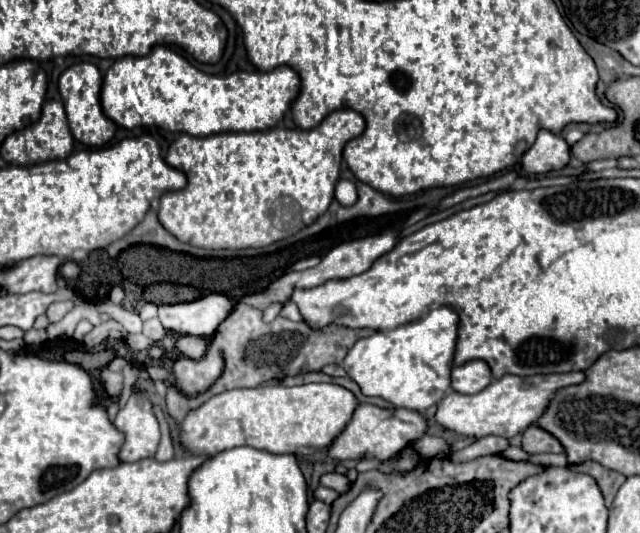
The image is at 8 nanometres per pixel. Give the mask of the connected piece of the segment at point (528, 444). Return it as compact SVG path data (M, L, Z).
M529 426L523 432L523 444L521 448L527 454L543 454L543 452L555 452L561 454L563 448L559 446L559 442L555 438L551 438L551 434L547 434L545 430L539 430L537 426Z

